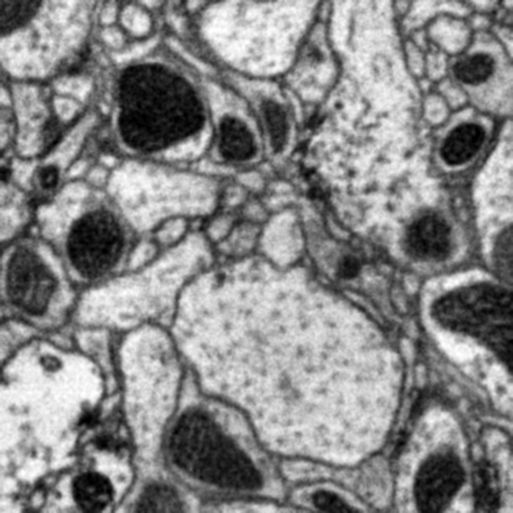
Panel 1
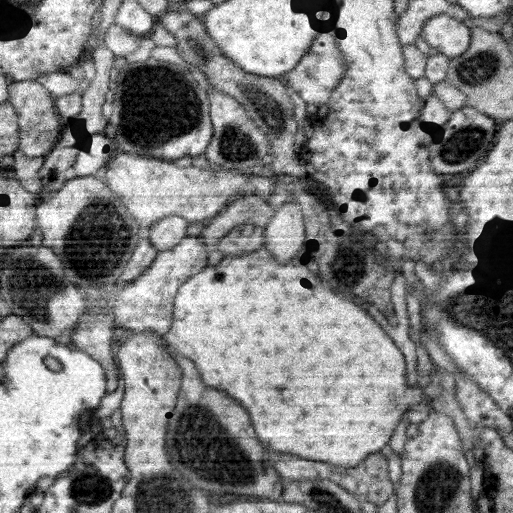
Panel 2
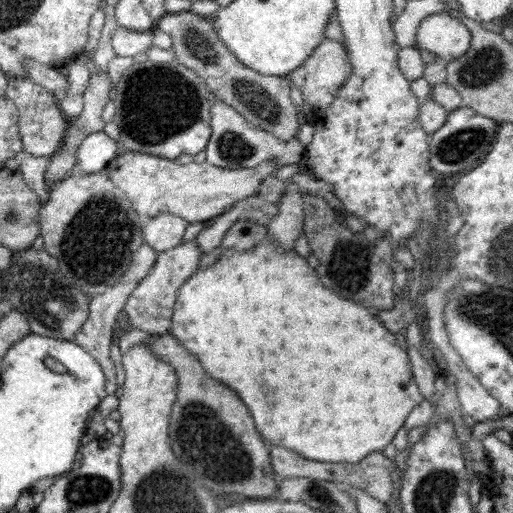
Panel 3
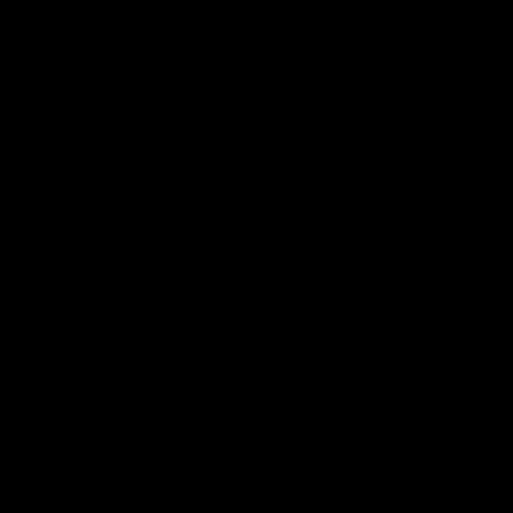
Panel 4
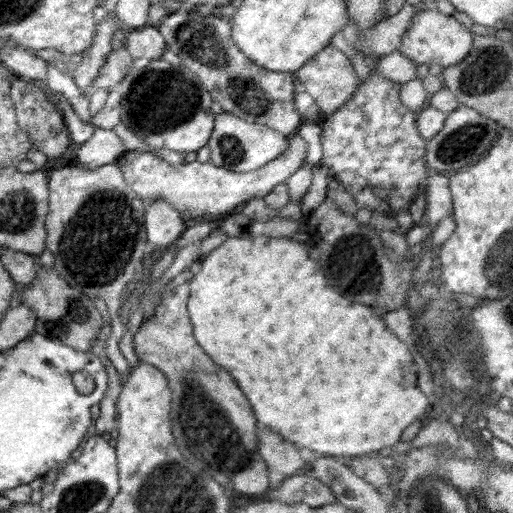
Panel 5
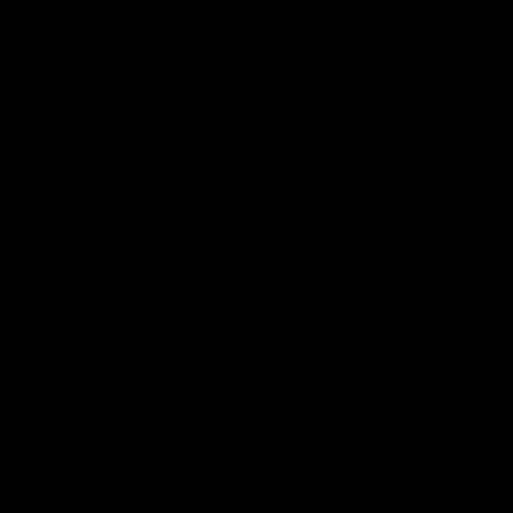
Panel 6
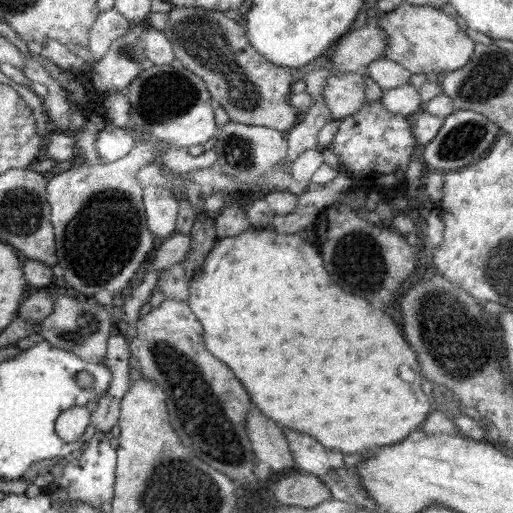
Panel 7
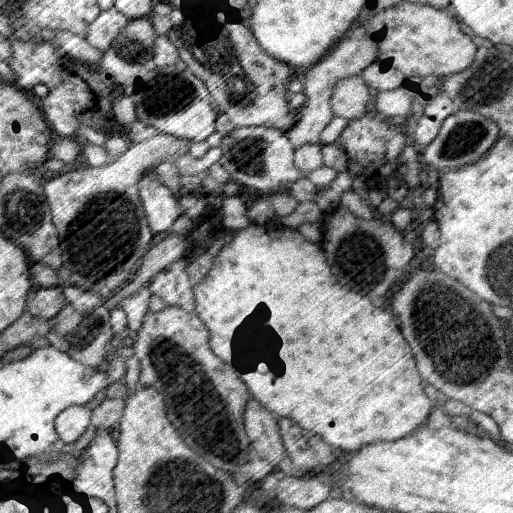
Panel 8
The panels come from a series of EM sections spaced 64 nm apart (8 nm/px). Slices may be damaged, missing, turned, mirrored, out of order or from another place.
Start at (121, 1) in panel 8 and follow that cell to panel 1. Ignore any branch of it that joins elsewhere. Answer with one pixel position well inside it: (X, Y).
(137, 23)

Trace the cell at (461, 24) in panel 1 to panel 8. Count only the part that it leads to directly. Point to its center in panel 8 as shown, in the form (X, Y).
(421, 42)

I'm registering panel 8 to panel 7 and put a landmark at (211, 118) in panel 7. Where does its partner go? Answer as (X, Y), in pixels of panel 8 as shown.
(211, 118)

